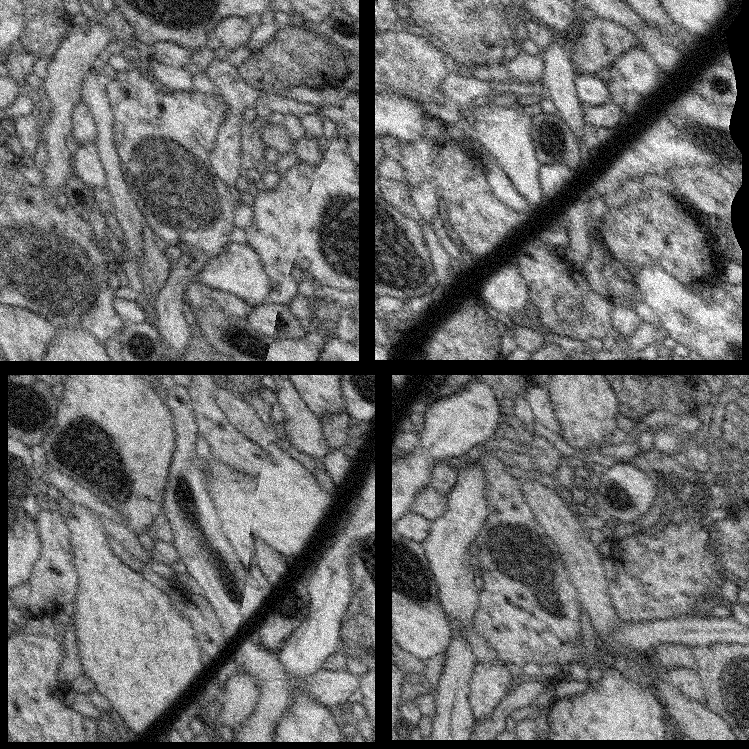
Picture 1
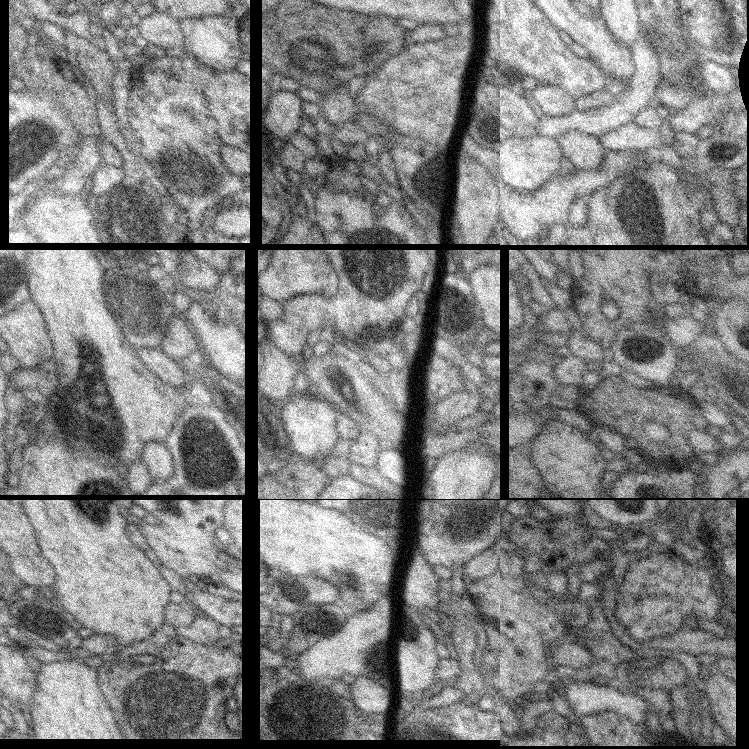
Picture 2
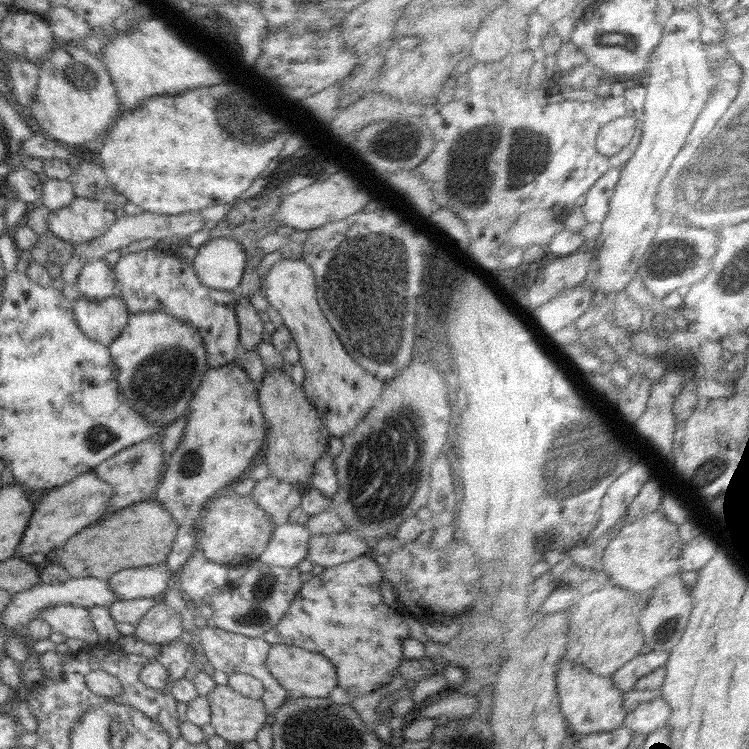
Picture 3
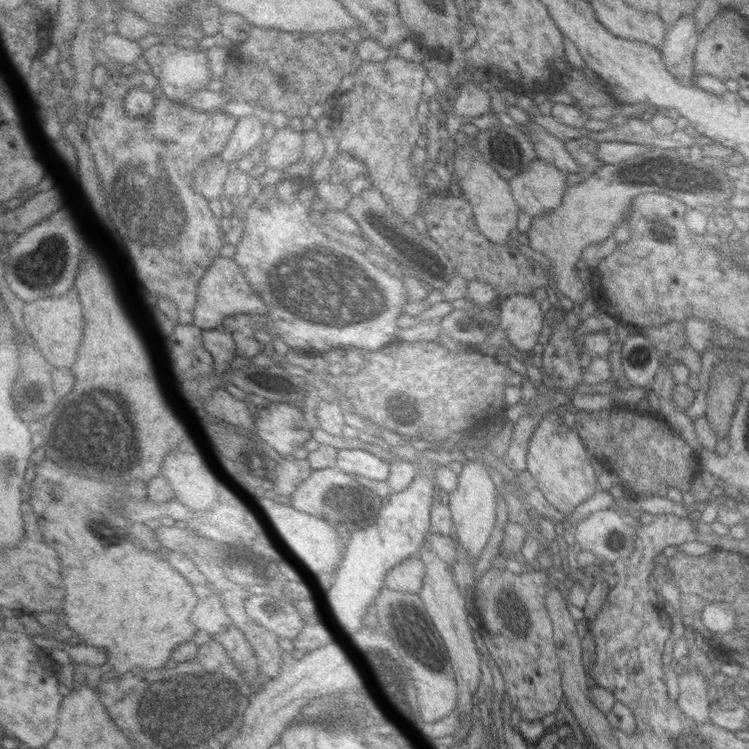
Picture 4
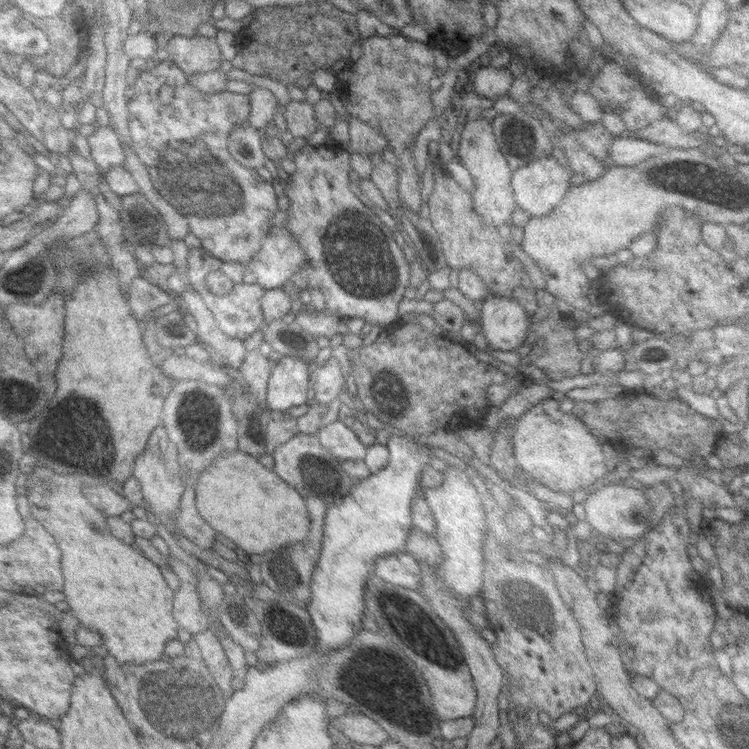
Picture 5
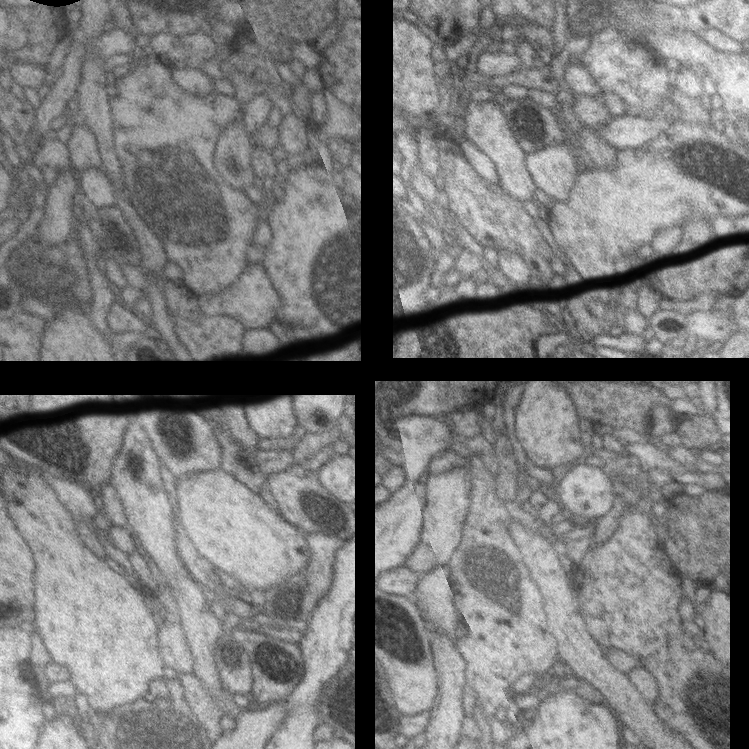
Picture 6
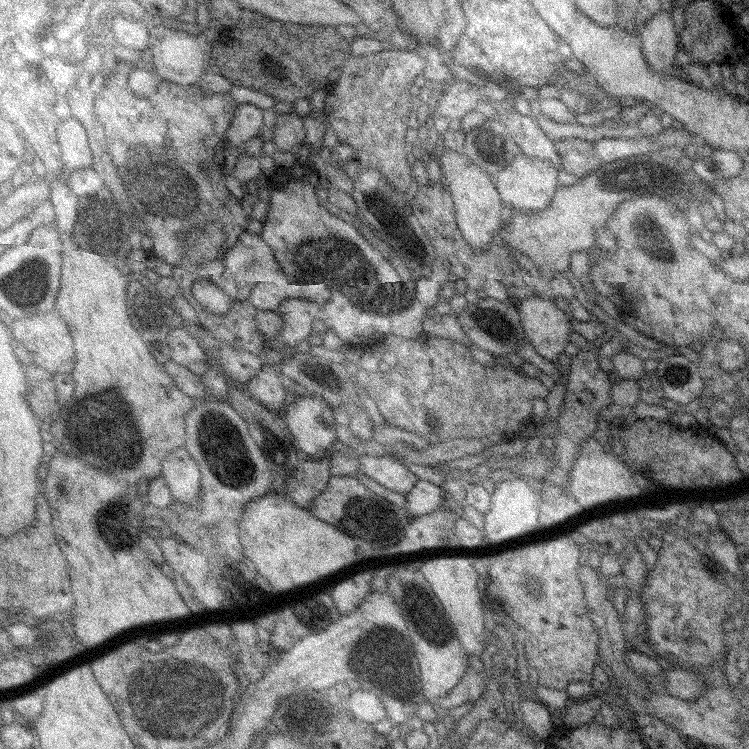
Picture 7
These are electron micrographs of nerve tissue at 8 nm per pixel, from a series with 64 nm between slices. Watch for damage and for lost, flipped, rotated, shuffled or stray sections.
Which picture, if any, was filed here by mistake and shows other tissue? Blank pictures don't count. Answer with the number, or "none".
3

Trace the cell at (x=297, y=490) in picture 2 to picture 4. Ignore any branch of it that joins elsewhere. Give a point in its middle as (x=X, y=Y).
(x=293, y=473)

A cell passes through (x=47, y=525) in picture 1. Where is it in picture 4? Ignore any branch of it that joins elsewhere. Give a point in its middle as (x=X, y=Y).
(x=27, y=579)

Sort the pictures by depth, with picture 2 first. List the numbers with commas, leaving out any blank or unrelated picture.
2, 7, 4, 5, 6, 1

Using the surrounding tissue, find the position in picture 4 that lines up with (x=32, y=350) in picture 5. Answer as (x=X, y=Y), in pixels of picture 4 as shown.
(x=48, y=345)

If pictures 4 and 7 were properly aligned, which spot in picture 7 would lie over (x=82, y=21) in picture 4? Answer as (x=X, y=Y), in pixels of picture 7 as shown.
(x=88, y=2)

